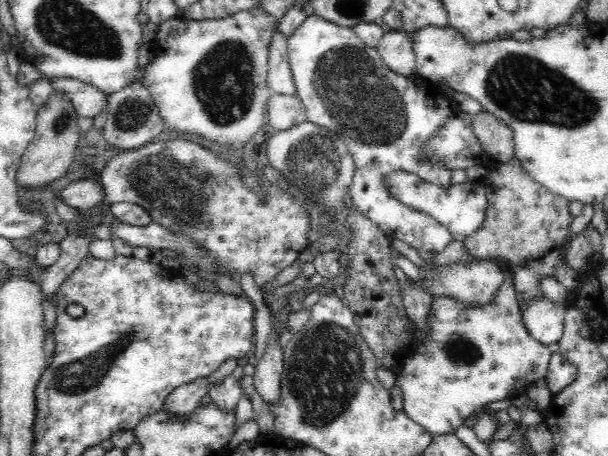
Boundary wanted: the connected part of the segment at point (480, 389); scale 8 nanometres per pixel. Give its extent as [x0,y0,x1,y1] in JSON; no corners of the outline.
[397,287,552,435]

